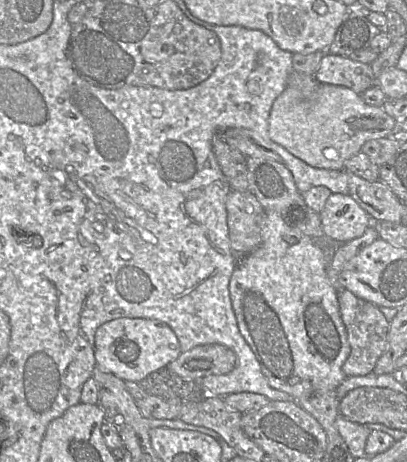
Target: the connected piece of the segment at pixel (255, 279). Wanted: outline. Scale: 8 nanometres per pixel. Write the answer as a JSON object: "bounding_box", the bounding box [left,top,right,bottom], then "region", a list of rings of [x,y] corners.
{"bounding_box":[229,211,350,401],"region":[[[265,211],[261,238],[262,241],[260,246],[247,255],[243,260],[238,262],[229,282],[230,298],[239,331],[250,345],[258,362],[260,363],[264,376],[272,388],[288,393],[293,397],[294,401],[297,401],[302,397],[308,397],[314,393],[327,393],[336,390],[344,379],[347,378],[342,371],[342,366],[349,356],[350,345],[346,329],[339,312],[338,291],[331,285],[328,279],[323,247],[316,243],[317,240],[323,239],[313,239],[294,228],[291,228],[282,220],[279,214],[273,211]]]}

